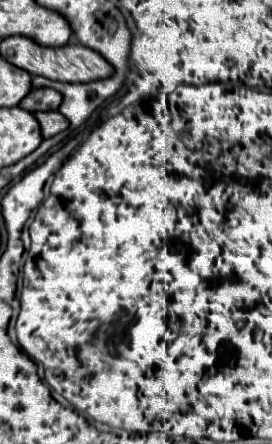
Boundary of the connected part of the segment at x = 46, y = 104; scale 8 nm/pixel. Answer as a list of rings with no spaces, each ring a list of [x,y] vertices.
[[[33,88],[23,100],[21,100],[21,108],[29,110],[29,112],[37,112],[37,110],[57,110],[61,104],[61,94],[55,92],[53,88]]]

